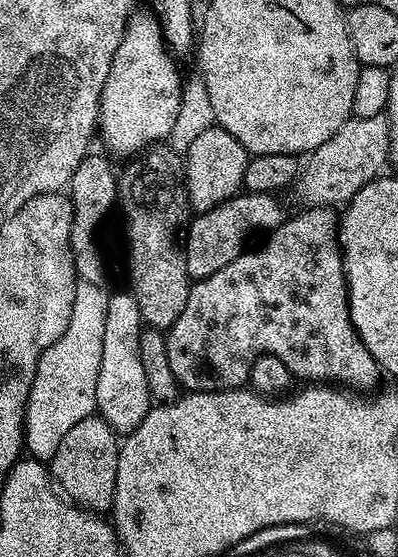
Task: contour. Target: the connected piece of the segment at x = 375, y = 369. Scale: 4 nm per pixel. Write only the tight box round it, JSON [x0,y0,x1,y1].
[166,205,381,392]

